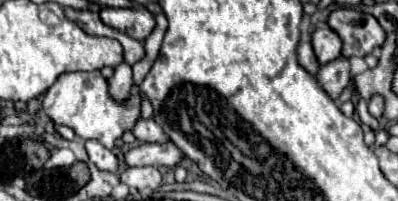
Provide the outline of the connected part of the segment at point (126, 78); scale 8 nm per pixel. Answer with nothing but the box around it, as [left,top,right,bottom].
[108,63,132,103]

